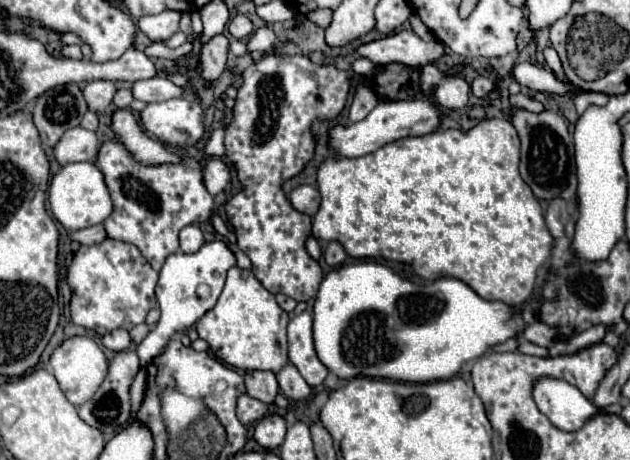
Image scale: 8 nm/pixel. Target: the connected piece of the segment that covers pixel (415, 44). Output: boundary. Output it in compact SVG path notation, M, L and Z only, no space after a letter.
M401 30L373 40L369 44L361 44L357 52L359 56L371 60L377 66L389 62L403 62L405 66L423 68L425 64L439 60L439 56L443 54L443 44L439 40L423 42L411 30Z

